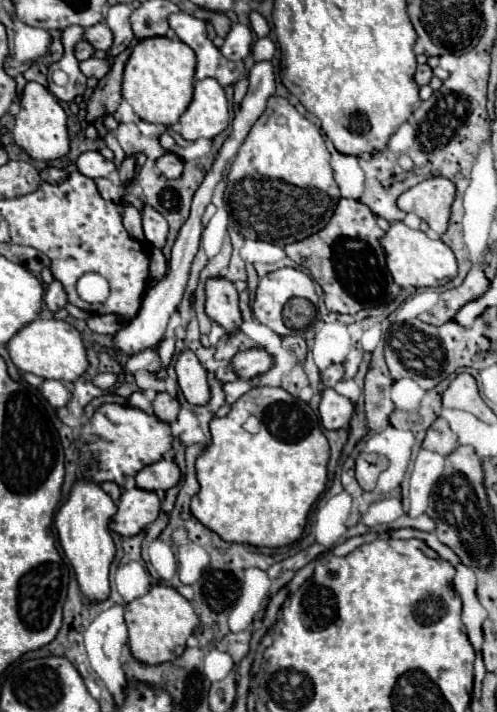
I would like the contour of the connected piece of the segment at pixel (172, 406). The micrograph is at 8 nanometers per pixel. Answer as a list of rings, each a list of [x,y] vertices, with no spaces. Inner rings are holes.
[[[159,392],[157,398],[153,400],[153,408],[155,408],[155,416],[163,422],[175,422],[177,414],[179,414],[179,402],[177,398],[173,398],[169,392]]]

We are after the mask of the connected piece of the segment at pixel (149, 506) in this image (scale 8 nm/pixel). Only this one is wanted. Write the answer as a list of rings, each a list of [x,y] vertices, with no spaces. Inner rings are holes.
[[[141,488],[125,490],[117,502],[117,512],[113,514],[109,528],[125,538],[139,534],[159,516],[159,498],[155,492]]]

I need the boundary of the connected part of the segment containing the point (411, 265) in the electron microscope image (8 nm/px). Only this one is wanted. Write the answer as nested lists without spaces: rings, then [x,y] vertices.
[[[393,222],[385,238],[381,240],[383,252],[387,256],[387,268],[401,288],[425,288],[425,286],[445,286],[457,276],[457,260],[451,248],[443,240],[431,240],[425,232],[407,228],[403,222]]]

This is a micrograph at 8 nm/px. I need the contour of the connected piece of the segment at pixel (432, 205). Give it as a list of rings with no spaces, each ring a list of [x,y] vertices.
[[[429,178],[399,196],[399,208],[423,218],[439,236],[447,232],[451,204],[455,200],[455,184],[447,178]]]

